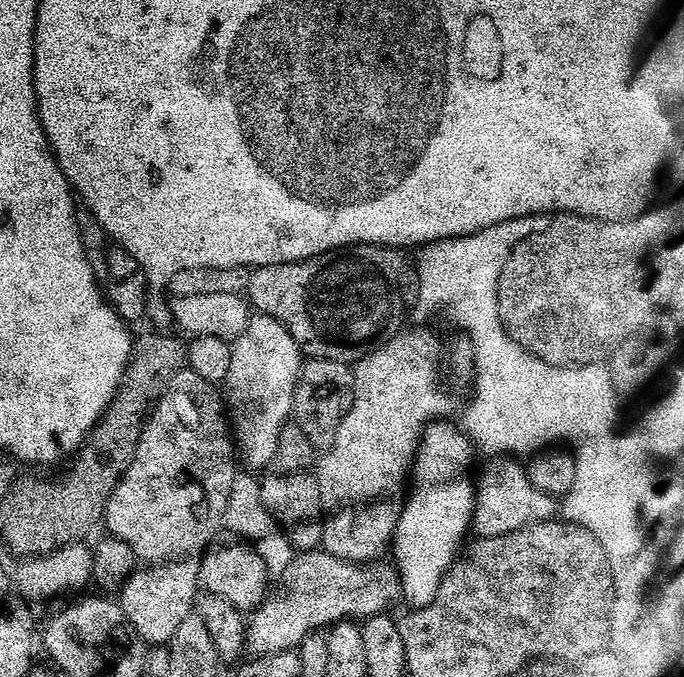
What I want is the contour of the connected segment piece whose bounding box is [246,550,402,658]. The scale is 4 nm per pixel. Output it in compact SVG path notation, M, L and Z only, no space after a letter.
M301 552L293 555L290 566L282 570L271 585L263 604L251 613L248 625L249 657L269 656L283 652L295 652L307 636L315 635L321 630L331 629L333 624L341 622L363 622L371 616L383 616L391 613L392 607L402 600L400 590L400 573L391 563L373 562L371 564L352 564L348 560L334 558L329 552Z

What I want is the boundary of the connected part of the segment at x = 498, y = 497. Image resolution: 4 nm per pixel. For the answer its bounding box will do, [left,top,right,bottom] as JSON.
[471,458,558,539]

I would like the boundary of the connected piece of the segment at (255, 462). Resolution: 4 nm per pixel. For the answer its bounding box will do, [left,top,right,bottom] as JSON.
[226,315,302,469]

